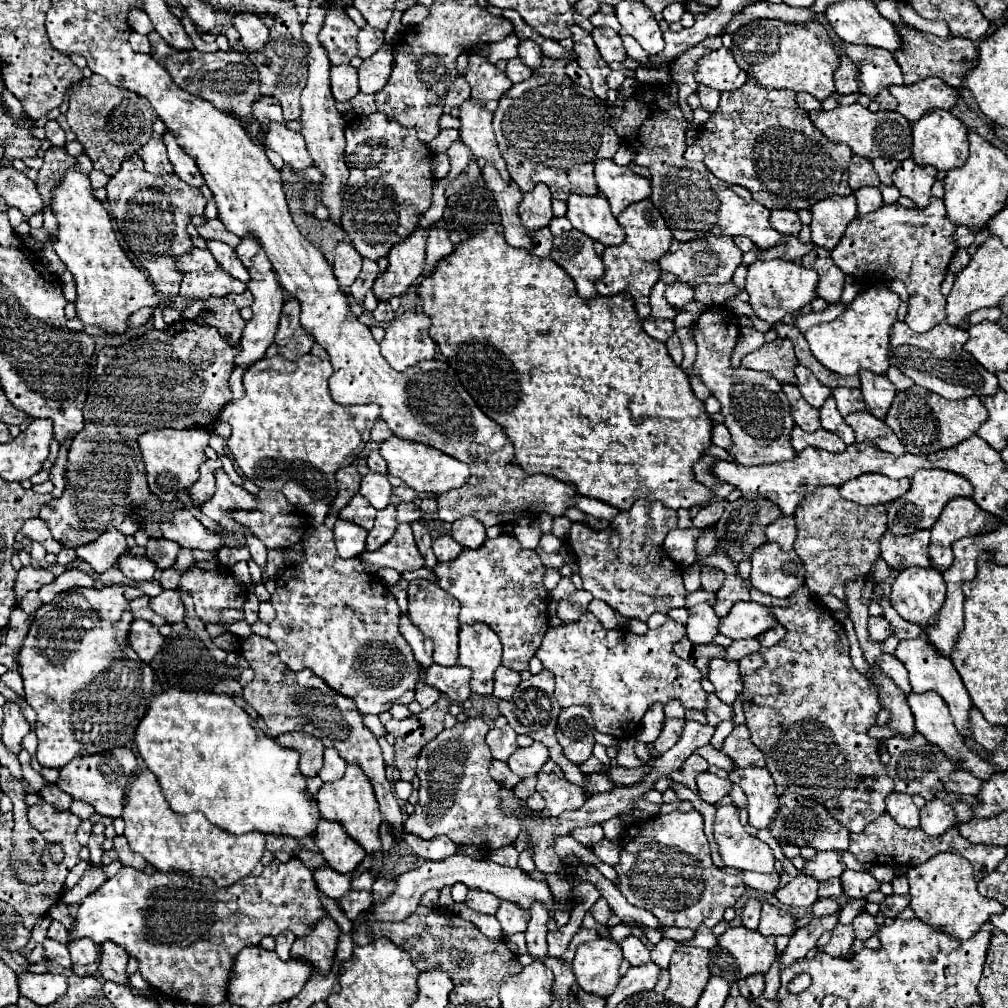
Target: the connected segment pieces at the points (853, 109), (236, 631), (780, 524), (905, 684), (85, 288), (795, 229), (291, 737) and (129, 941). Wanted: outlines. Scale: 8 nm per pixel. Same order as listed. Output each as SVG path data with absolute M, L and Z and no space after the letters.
M859 103L839 105L833 110L811 110L811 122L835 144L847 144L853 154L873 158L891 158L891 160L905 160L911 156L911 128L909 122L893 110L871 112L869 108Z
M245 620L233 624L224 624L228 632L233 633L237 637L247 638L252 634L251 626Z
M781 516L779 520L775 520L773 524L769 524L765 528L765 534L767 534L769 542L777 542L783 550L791 550L795 536L797 536L793 516Z
M885 654L879 656L879 668L883 668L883 672L887 676L891 676L895 680L895 684L899 684L899 688L903 688L903 692L911 692L911 684L909 684L909 672L905 668L903 662L899 662L893 654Z
M77 166L71 168L51 192L57 230L53 250L77 282L77 316L83 324L103 326L109 334L127 330L127 316L143 306L159 306L159 294L146 273L129 258L115 238L113 222L103 204L93 196L91 180Z
M771 210L771 226L781 234L799 234L801 220L791 210Z
M287 732L277 738L281 746L295 748L301 754L299 770L305 776L315 776L319 768L323 766L323 742L319 742L315 736L307 736L305 732Z
M291 858L287 864L273 860L257 878L249 874L229 888L219 888L211 878L195 878L183 872L155 872L147 876L141 870L123 866L113 878L107 878L97 892L79 904L67 940L91 938L95 944L111 940L125 948L129 956L137 958L139 972L151 988L163 992L163 996L171 1000L207 1006L227 1000L231 968L239 950L259 944L263 936L277 936L283 930L303 936L309 932L315 918L321 916L325 916L325 908L319 902L313 872L299 858Z

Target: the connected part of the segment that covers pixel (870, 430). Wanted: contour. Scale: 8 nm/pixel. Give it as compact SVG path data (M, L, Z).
M869 410L849 414L849 416L845 416L845 422L855 430L857 442L871 440L877 448L881 448L885 452L891 452L895 456L905 454L905 446L899 442L895 432L883 420L875 418Z

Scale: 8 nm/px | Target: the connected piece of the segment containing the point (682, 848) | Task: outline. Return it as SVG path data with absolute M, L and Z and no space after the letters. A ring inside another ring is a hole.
M673 810L665 816L655 816L649 820L633 822L621 840L621 860L615 864L619 874L617 888L621 888L623 896L629 904L645 908L657 916L661 926L681 926L697 930L699 924L707 924L713 928L723 920L723 912L727 906L733 906L745 892L745 884L739 876L723 874L711 860L709 842L703 830L703 816L697 810L681 812Z

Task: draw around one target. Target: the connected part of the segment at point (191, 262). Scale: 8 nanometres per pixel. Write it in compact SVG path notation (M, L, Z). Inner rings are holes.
M193 250L187 256L179 256L179 268L183 268L183 272L191 272L191 270L205 270L205 272L215 272L221 270L219 262L215 260L215 256L211 252L205 250Z

